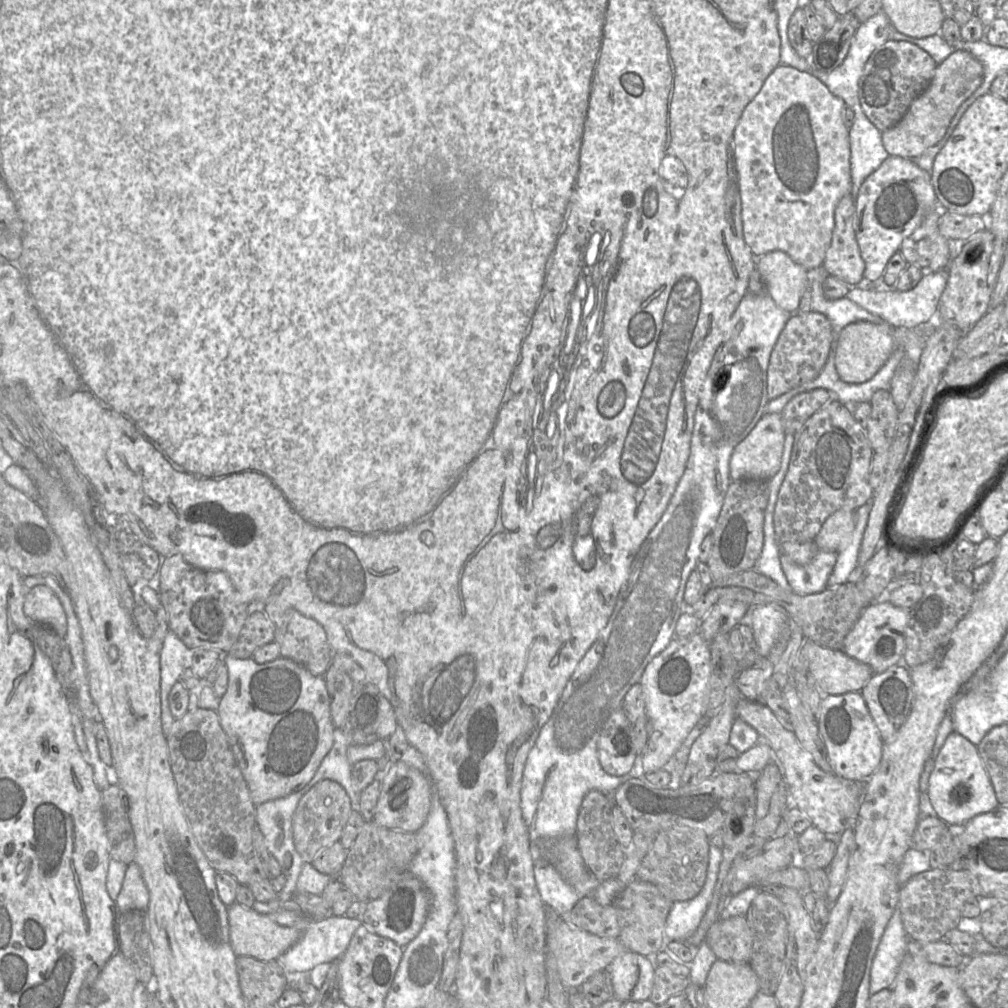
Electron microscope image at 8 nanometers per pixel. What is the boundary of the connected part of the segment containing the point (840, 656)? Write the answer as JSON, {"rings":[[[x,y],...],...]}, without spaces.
{"rings":[[[814,641],[803,644],[809,661],[809,673],[824,694],[841,695],[860,692],[874,672],[841,650],[833,650]]]}

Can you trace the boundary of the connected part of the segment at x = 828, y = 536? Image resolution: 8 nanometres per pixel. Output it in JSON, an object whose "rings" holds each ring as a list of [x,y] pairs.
{"rings":[[[840,509],[823,524],[815,538],[819,551],[838,554],[849,545],[855,529],[855,509]]]}

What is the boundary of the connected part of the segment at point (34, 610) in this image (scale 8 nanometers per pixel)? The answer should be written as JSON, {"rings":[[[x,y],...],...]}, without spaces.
{"rings":[[[36,585],[27,591],[23,604],[27,617],[54,629],[61,637],[67,631],[67,617],[64,608],[51,588]]]}

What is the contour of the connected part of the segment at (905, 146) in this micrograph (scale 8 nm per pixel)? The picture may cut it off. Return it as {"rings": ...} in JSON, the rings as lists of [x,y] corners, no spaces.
{"rings":[[[954,50],[938,64],[929,86],[912,102],[904,117],[882,132],[882,143],[889,156],[915,158],[944,137],[961,104],[981,85],[983,66],[971,53]]]}

